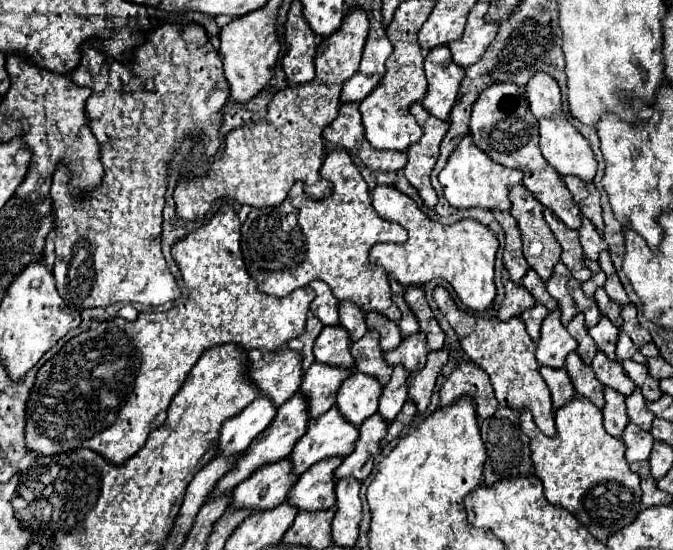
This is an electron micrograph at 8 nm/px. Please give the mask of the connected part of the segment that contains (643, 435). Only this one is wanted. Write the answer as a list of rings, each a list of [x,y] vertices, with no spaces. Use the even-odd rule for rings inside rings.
[[[629,423],[627,429],[623,431],[623,437],[621,437],[621,439],[623,439],[625,445],[627,445],[627,453],[625,453],[627,463],[647,461],[647,459],[649,459],[655,439],[653,439],[647,431],[643,431],[643,429],[635,427],[633,423]]]

